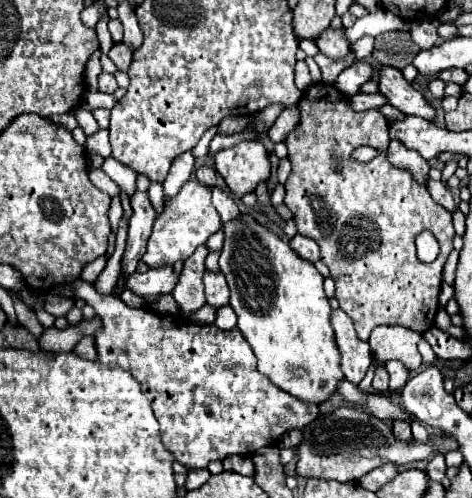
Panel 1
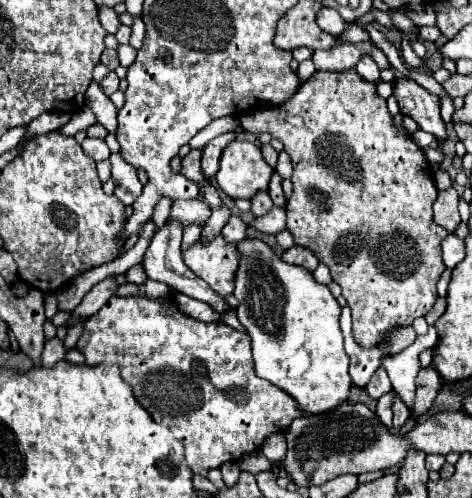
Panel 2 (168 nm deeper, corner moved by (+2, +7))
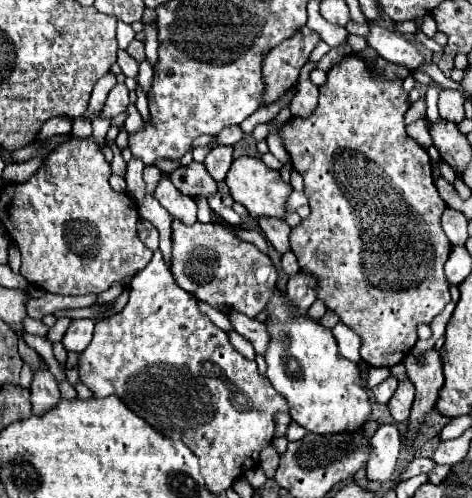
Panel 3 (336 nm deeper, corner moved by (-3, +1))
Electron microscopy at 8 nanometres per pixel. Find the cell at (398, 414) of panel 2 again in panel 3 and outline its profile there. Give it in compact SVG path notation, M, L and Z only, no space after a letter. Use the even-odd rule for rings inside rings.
M403 362L397 364L397 366L391 366L391 374L395 378L399 378L399 386L397 386L393 398L387 402L387 408L389 408L391 416L395 418L395 422L405 422L409 418L409 412L411 412L411 406L413 406L415 390L413 390L413 384L407 380Z

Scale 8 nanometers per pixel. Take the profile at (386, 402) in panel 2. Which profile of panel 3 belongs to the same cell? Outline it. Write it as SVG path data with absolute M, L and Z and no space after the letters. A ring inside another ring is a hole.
M381 424L371 438L371 446L373 446L373 454L367 462L367 478L379 482L391 480L401 450L401 434L397 426Z

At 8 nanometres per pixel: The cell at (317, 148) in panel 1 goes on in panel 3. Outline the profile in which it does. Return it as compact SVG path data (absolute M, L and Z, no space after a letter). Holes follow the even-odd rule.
M357 54L347 56L341 64L333 66L327 72L327 82L323 86L319 86L319 104L315 108L315 112L307 118L291 118L289 122L285 122L279 130L281 140L291 156L291 164L293 168L305 178L305 196L309 198L309 208L311 214L301 220L299 226L291 228L291 250L299 260L299 266L303 272L313 274L319 278L319 288L317 294L321 300L325 300L327 308L335 310L339 320L343 324L347 324L353 332L359 334L361 338L361 360L367 362L369 366L395 366L399 362L405 360L405 354L409 354L409 350L415 346L417 342L417 326L419 324L429 324L443 308L445 304L451 300L449 296L449 282L443 274L443 264L451 252L451 242L447 240L439 218L443 214L443 210L447 208L445 202L441 200L435 184L433 184L433 166L431 166L431 158L427 154L425 148L421 148L413 138L407 136L405 132L405 124L403 124L403 114L409 108L407 102L407 92L401 88L401 80L375 80L369 74L369 68L365 66L363 60L359 60Z

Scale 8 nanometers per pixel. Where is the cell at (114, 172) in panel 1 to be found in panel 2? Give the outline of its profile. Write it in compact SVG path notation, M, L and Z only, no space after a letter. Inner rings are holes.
M112 154L110 156L112 162L112 178L116 180L116 190L114 194L126 204L134 204L134 200L140 196L142 192L142 184L136 176L136 168L132 164L128 164L120 154Z

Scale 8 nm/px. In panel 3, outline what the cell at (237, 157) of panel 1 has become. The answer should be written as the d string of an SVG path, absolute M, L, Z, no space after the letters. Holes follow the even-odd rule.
M241 156L235 158L227 178L225 178L229 192L233 196L235 202L243 204L249 210L251 218L259 218L259 216L273 216L273 218L285 218L285 200L291 194L291 184L285 184L279 176L277 170L271 170L263 164L261 158L249 158L249 156Z

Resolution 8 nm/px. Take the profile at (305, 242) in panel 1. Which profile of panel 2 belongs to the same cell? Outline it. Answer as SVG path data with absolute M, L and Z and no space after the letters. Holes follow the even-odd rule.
M292 246L288 252L284 252L282 260L294 266L302 266L308 272L314 272L318 266L318 258L312 252L308 252L308 248L300 248L300 246Z

